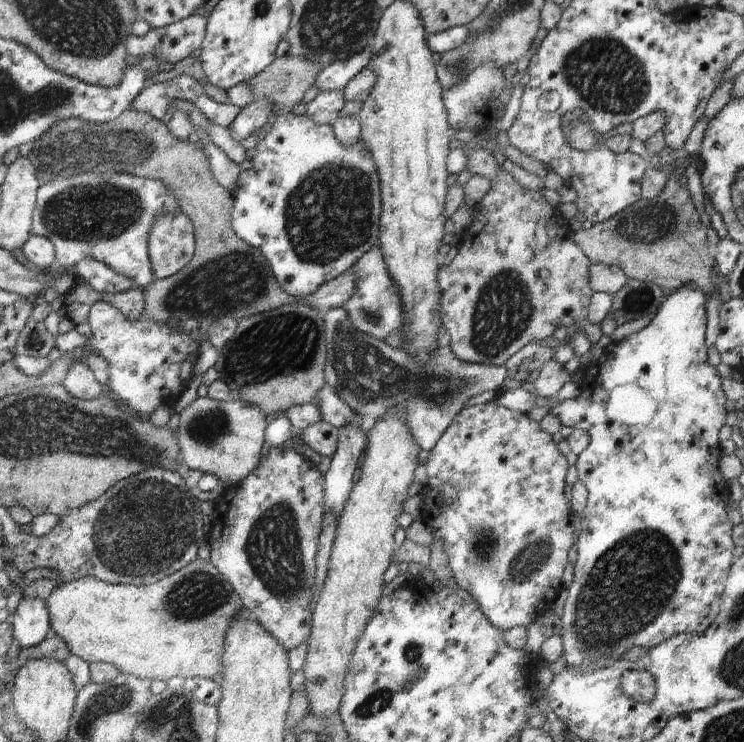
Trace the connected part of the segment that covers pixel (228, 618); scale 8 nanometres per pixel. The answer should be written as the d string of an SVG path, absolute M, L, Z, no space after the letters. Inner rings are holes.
M196 559L179 571L151 585L109 585L94 577L58 584L47 600L51 627L69 646L72 655L87 663L112 663L121 673L149 681L166 681L172 676L212 679L222 670L225 638L241 610L238 595L222 573L210 562Z

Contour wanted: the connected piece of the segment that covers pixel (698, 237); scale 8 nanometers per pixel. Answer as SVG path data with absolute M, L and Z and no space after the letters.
M672 173L667 175L664 190L656 198L649 201L640 198L608 220L584 226L571 236L590 262L619 266L629 279L654 283L671 292L686 283L696 285L705 296L714 290L712 284L714 274L712 267L716 270L714 251L710 249L704 226L687 187L682 187L678 183L678 177Z

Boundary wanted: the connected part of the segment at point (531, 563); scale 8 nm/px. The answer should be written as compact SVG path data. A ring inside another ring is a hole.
M495 400L489 401L482 405L475 406L465 406L456 416L454 416L452 424L446 429L446 432L442 434L442 436L438 439L438 442L434 445L434 448L431 450L432 455L430 456L426 465L426 470L428 477L424 482L424 486L421 490L420 496L424 502L423 505L423 518L426 518L426 524L433 530L434 541L440 541L445 548L445 553L447 554L449 565L452 571L452 577L455 578L455 582L458 584L460 588L463 588L478 604L481 606L480 610L486 615L486 618L496 627L499 628L502 632L507 630L512 630L516 627L524 627L528 630L529 626L536 622L538 618L541 618L548 611L552 612L554 608L554 602L556 598L559 596L559 592L562 590L560 578L562 578L562 573L564 572L564 568L566 563L568 562L568 550L574 542L576 542L577 536L574 534L574 510L571 508L569 504L569 490L568 485L566 484L566 473L568 468L568 461L566 457L562 455L560 449L558 449L557 444L552 441L552 435L548 433L548 431L544 431L540 429L540 425L538 421L534 421L526 415L526 413L521 413L518 411L513 411L507 408L504 408L502 405L499 405Z

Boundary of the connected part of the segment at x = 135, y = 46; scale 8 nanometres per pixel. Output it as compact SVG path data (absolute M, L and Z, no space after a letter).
M201 15L186 17L184 20L176 21L171 25L151 28L141 37L130 35L126 41L127 54L137 56L139 59L144 57L155 57L158 62L180 62L186 56L190 56L196 48L201 48L207 29L207 19Z

